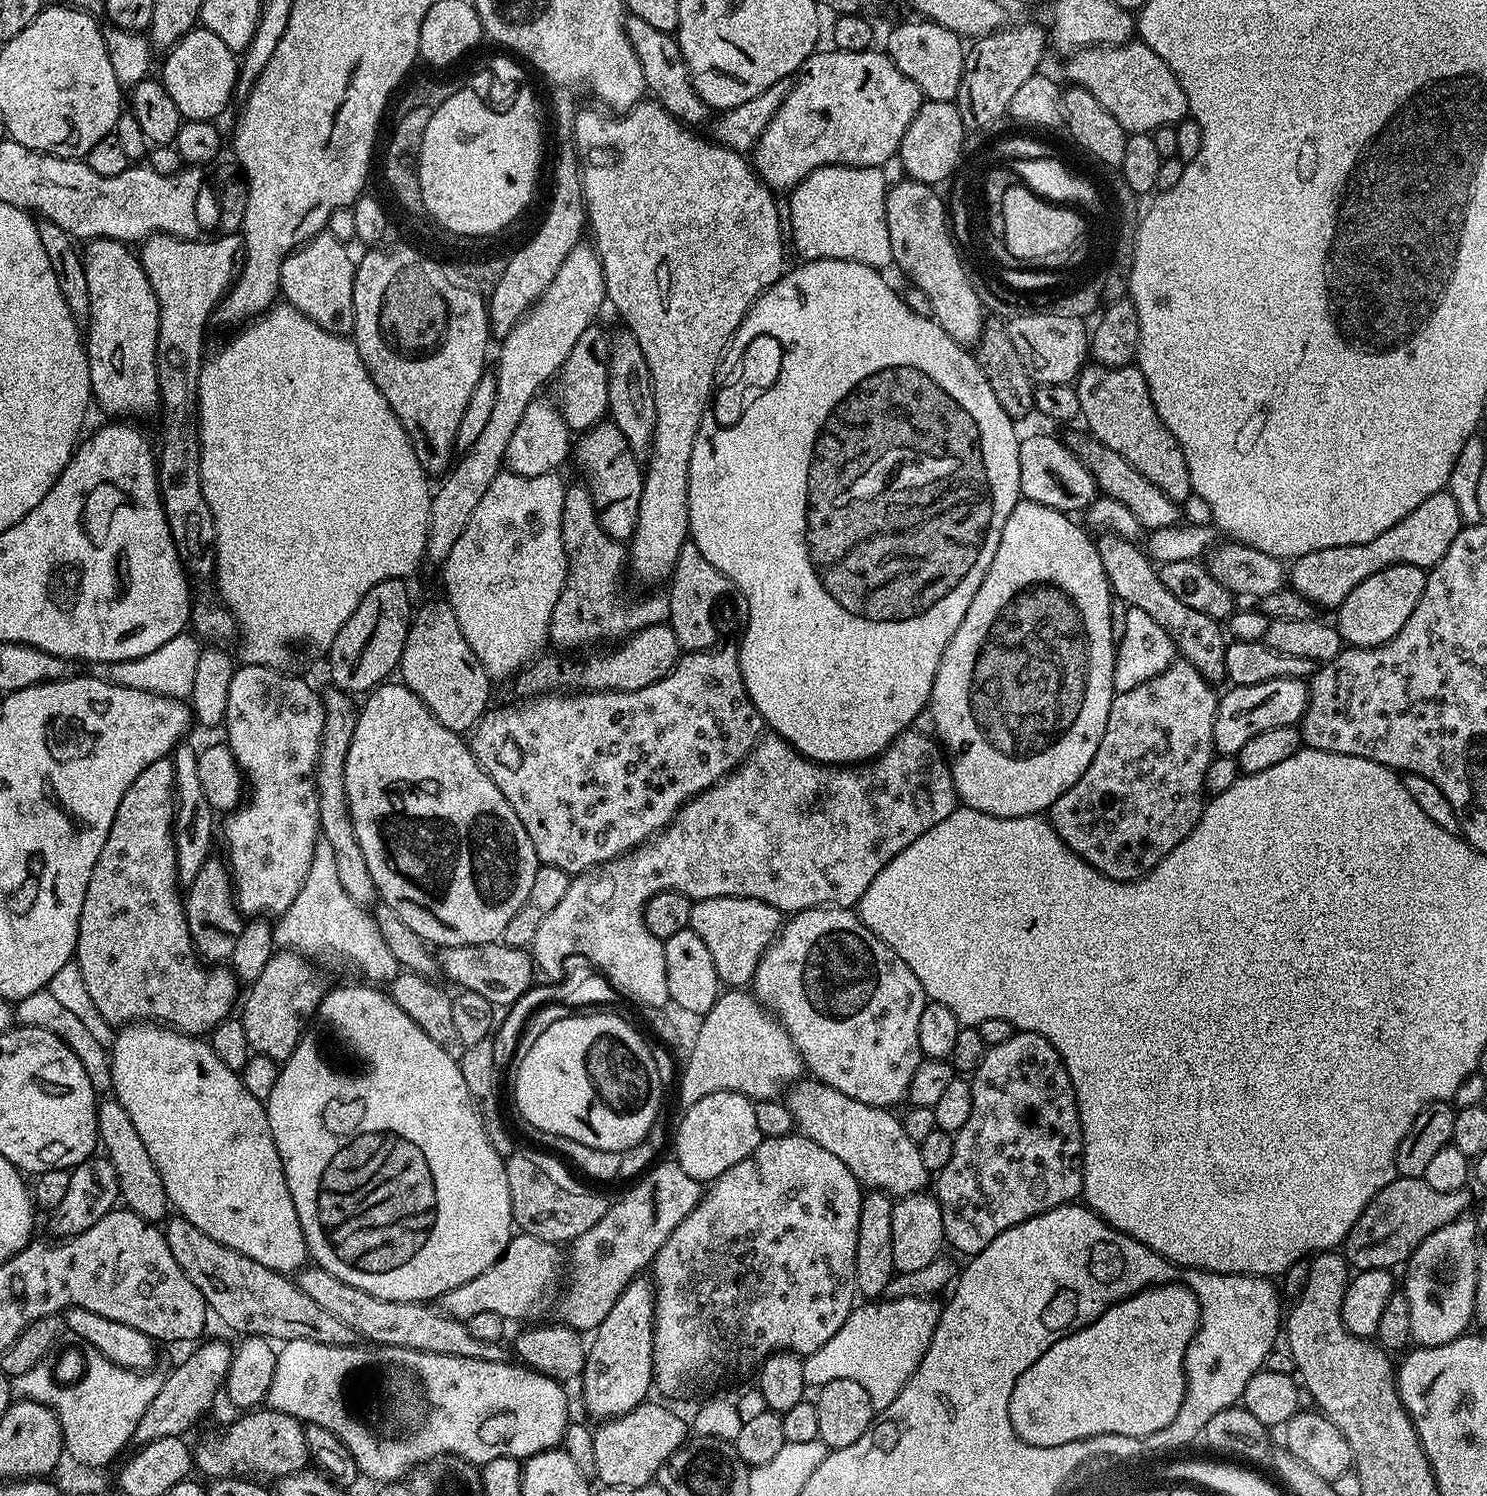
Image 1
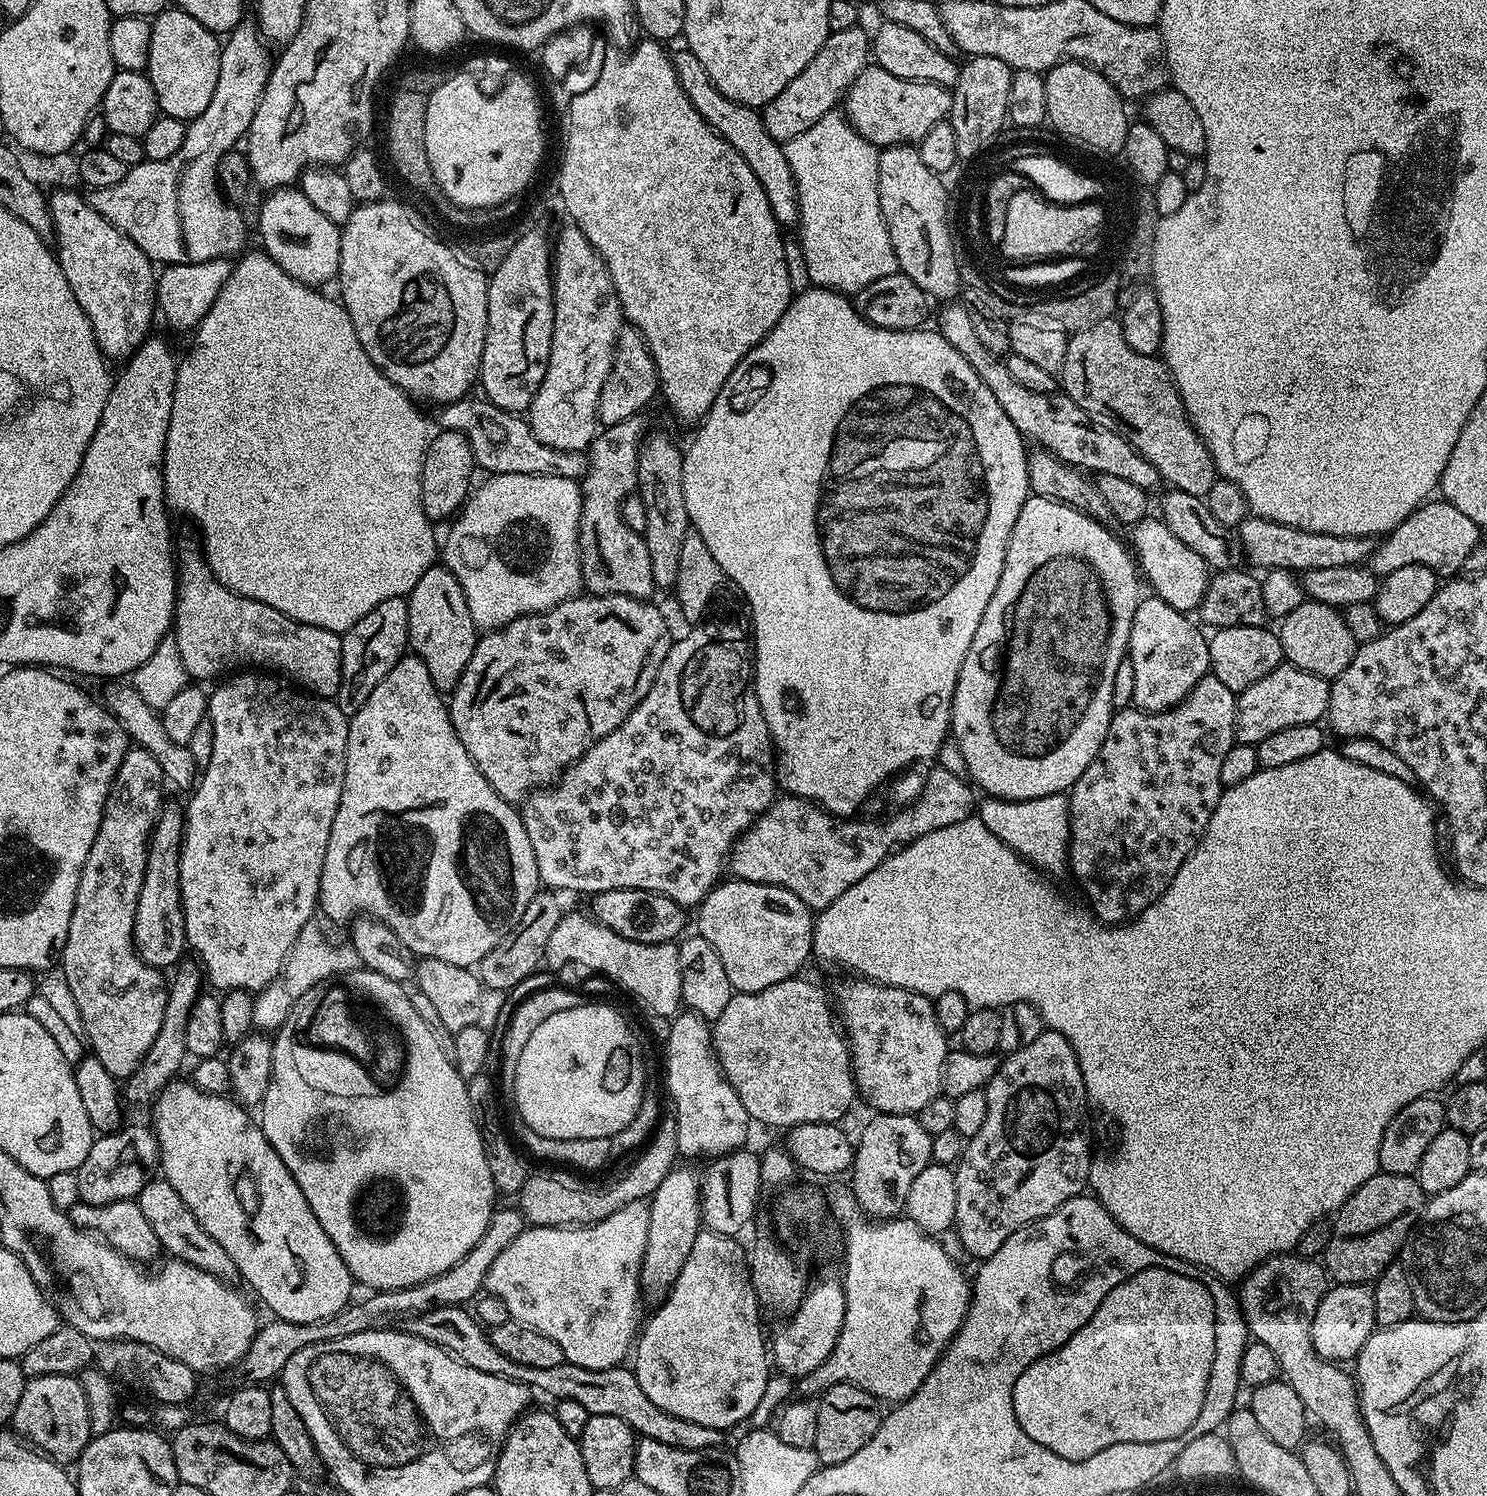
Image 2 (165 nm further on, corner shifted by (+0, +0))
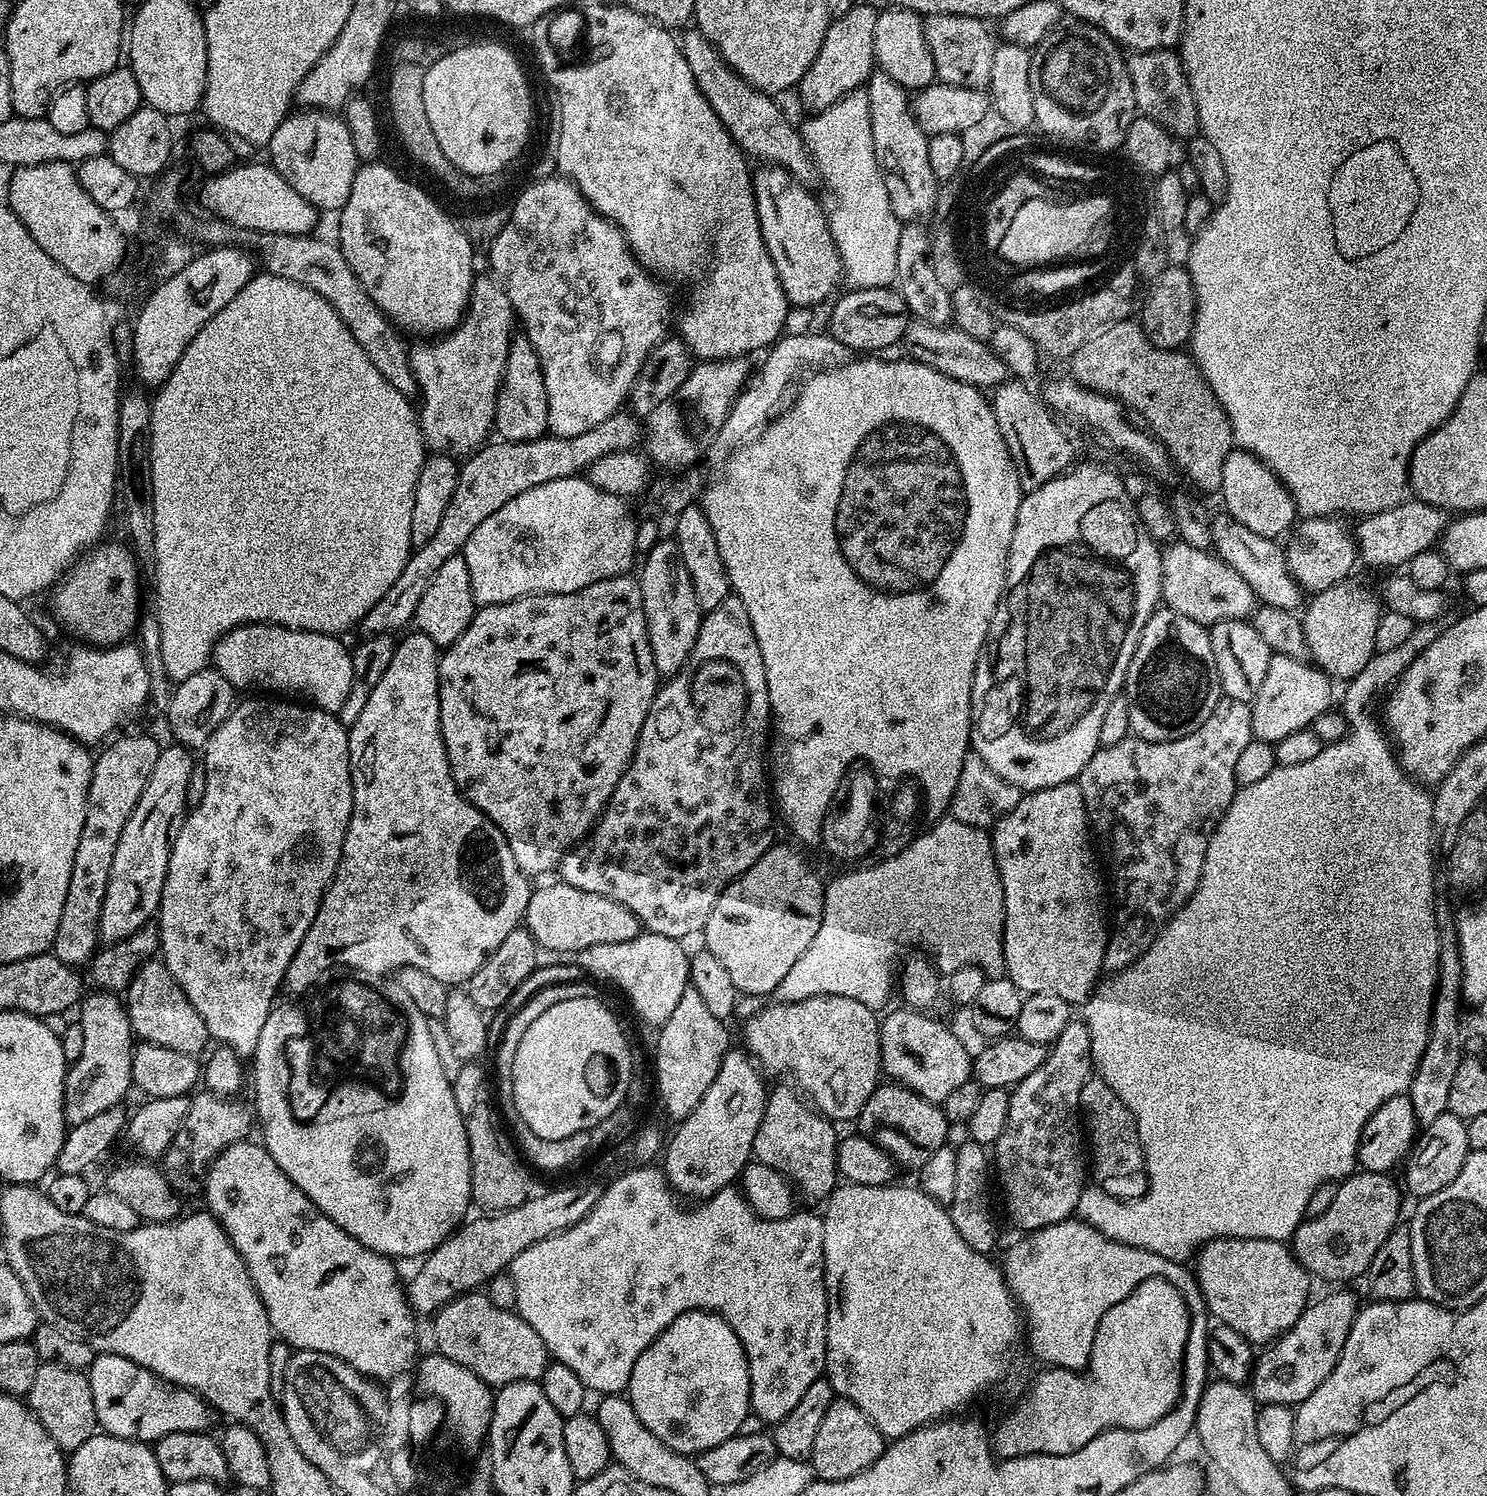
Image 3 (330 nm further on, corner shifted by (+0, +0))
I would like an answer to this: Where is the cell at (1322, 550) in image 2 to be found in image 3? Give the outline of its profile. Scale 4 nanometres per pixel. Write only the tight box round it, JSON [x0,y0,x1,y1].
[1354,498,1450,570]

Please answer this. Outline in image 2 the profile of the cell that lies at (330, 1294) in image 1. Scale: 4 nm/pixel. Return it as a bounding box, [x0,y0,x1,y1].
[407,1307,725,1449]

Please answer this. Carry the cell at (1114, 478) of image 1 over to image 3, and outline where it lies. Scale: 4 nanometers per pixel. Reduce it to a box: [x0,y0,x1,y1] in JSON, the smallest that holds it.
[1210,515,1306,612]

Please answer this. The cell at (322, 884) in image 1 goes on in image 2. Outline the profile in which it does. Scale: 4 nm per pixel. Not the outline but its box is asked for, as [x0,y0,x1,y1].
[252,922,359,1032]

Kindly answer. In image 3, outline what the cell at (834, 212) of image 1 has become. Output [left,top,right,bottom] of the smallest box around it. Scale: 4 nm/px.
[799,87,902,290]

